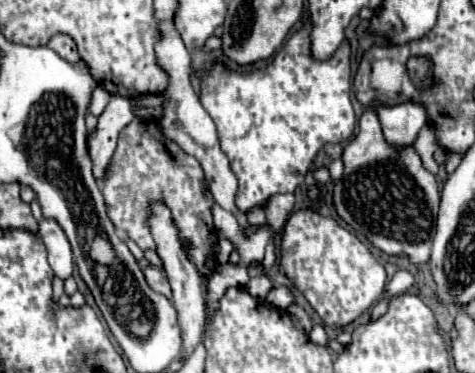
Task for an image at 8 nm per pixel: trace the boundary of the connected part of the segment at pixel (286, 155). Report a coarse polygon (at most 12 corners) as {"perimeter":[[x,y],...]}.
{"perimeter":[[311,25],[247,75],[213,63],[199,99],[237,209],[303,183],[353,135],[347,39]]}

